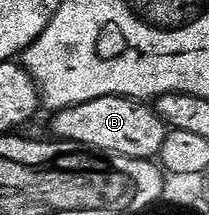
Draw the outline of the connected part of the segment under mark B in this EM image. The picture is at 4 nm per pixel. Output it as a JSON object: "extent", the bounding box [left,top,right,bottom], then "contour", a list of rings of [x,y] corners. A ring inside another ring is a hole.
{"extent":[52,97,170,161],"contour":[[[130,97],[94,99],[90,103],[61,109],[53,117],[56,117],[52,121],[53,138],[143,161],[159,158],[170,131],[151,104]]]}

